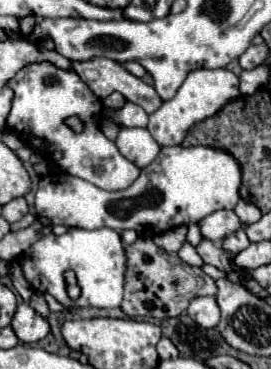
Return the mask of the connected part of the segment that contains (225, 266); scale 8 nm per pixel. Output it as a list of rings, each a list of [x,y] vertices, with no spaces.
[[[203,238],[203,240],[197,244],[195,250],[197,250],[197,254],[203,258],[203,262],[213,264],[213,266],[225,270],[225,272],[229,274],[229,280],[231,280],[231,282],[241,282],[239,276],[231,270],[231,262],[229,262],[229,258],[225,256],[225,252],[223,252],[223,248],[221,248],[219,244]]]

